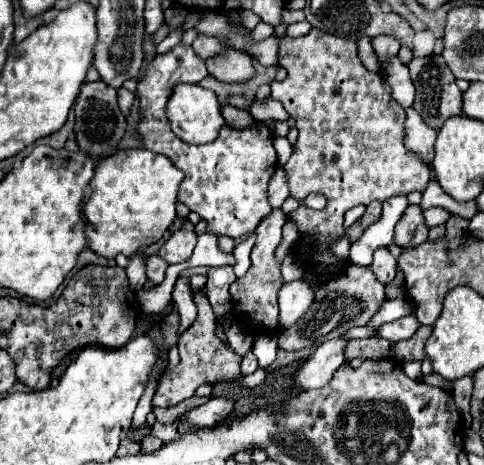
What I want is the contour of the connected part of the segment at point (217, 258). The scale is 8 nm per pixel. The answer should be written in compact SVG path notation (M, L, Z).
M208 232L198 236L198 244L194 248L192 258L186 262L186 266L224 266L224 264L234 264L232 254L224 254L218 248L216 236L210 236Z

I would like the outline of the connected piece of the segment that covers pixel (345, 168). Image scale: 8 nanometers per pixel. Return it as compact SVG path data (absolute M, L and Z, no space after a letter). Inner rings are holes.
M312 28L308 36L302 38L282 38L280 40L280 52L282 52L282 68L286 68L288 76L282 82L272 82L272 98L282 102L286 112L294 118L294 126L298 128L298 142L294 146L294 152L290 160L286 162L284 170L290 180L290 194L296 200L304 200L308 192L318 192L326 196L326 208L312 210L306 206L300 206L290 218L298 224L302 246L294 248L294 256L302 262L306 262L312 270L318 274L338 276L348 262L342 262L342 258L336 258L326 252L324 246L344 236L344 212L358 204L370 204L372 200L384 202L390 196L396 196L402 192L402 178L410 176L406 168L422 168L422 176L430 176L428 164L412 150L404 146L404 120L406 112L390 100L390 94L386 92L386 84L382 84L382 78L378 72L368 72L362 62L358 60L356 40L340 38L334 34L328 34L324 30ZM308 250L314 254L308 258Z

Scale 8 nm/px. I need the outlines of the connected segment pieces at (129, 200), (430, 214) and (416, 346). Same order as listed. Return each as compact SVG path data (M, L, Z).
M144 148L118 150L104 158L94 170L94 178L86 188L86 200L80 208L88 226L94 230L86 232L88 248L110 260L116 254L130 258L138 250L158 242L176 218L174 206L180 182L182 172L166 156Z
M430 208L430 210L424 210L424 220L426 220L426 224L428 224L430 228L444 224L448 218L450 218L450 212L444 210L444 208Z
M420 326L416 334L404 342L394 344L394 358L398 362L410 362L410 360L422 360L424 358L424 344L432 334L432 326Z

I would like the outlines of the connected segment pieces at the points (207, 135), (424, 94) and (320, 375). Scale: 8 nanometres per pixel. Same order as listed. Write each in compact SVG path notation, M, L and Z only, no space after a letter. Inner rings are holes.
M180 84L174 88L172 98L168 102L168 118L174 134L190 144L208 144L214 142L220 128L226 124L220 112L220 102L212 90L206 90L198 84Z
M428 56L428 58L412 58L412 62L408 64L410 68L410 76L414 80L416 86L416 100L414 100L414 110L422 116L422 120L434 128L440 130L442 124L452 118L452 116L460 116L462 114L462 92L456 86L456 78L450 72L450 68L446 66L442 56Z
M344 336L318 346L318 350L298 370L296 384L300 384L304 390L326 386L332 380L336 368L346 364L346 346L348 338Z

